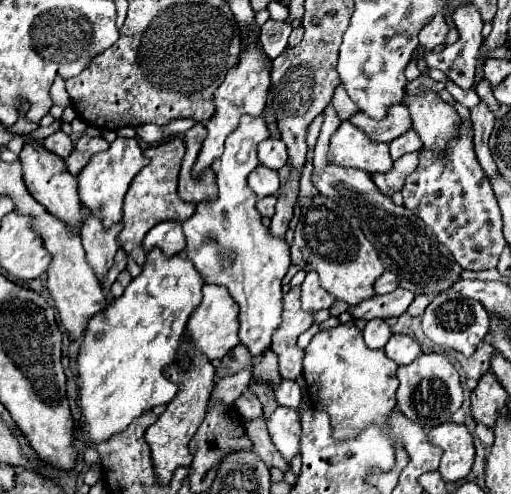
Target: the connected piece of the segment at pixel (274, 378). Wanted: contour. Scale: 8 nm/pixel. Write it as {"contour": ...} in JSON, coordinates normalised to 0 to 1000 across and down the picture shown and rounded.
{"contour":[[[521,706],[521,715],[509,723],[509,731],[493,747],[493,767],[489,767],[489,791],[513,812],[517,824],[517,844],[524,848],[532,832],[544,824],[536,808],[536,779],[544,779],[548,755],[544,755],[544,723],[532,706]]]}

